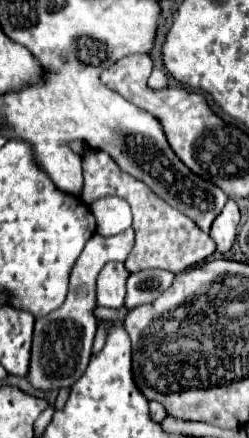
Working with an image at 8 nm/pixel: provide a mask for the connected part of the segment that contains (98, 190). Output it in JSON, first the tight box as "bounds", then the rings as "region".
{"bounds":[83,150,215,274],"region":[[[85,150],[83,152],[83,178],[85,178],[85,200],[95,200],[101,196],[121,196],[129,202],[133,210],[133,230],[135,230],[135,246],[125,260],[125,268],[133,272],[159,268],[169,270],[173,274],[183,272],[185,268],[191,268],[205,258],[209,258],[215,252],[215,242],[209,234],[201,232],[193,220],[165,204],[153,190],[149,190],[141,180],[125,174],[119,170],[119,166],[105,154],[97,150]]]}

